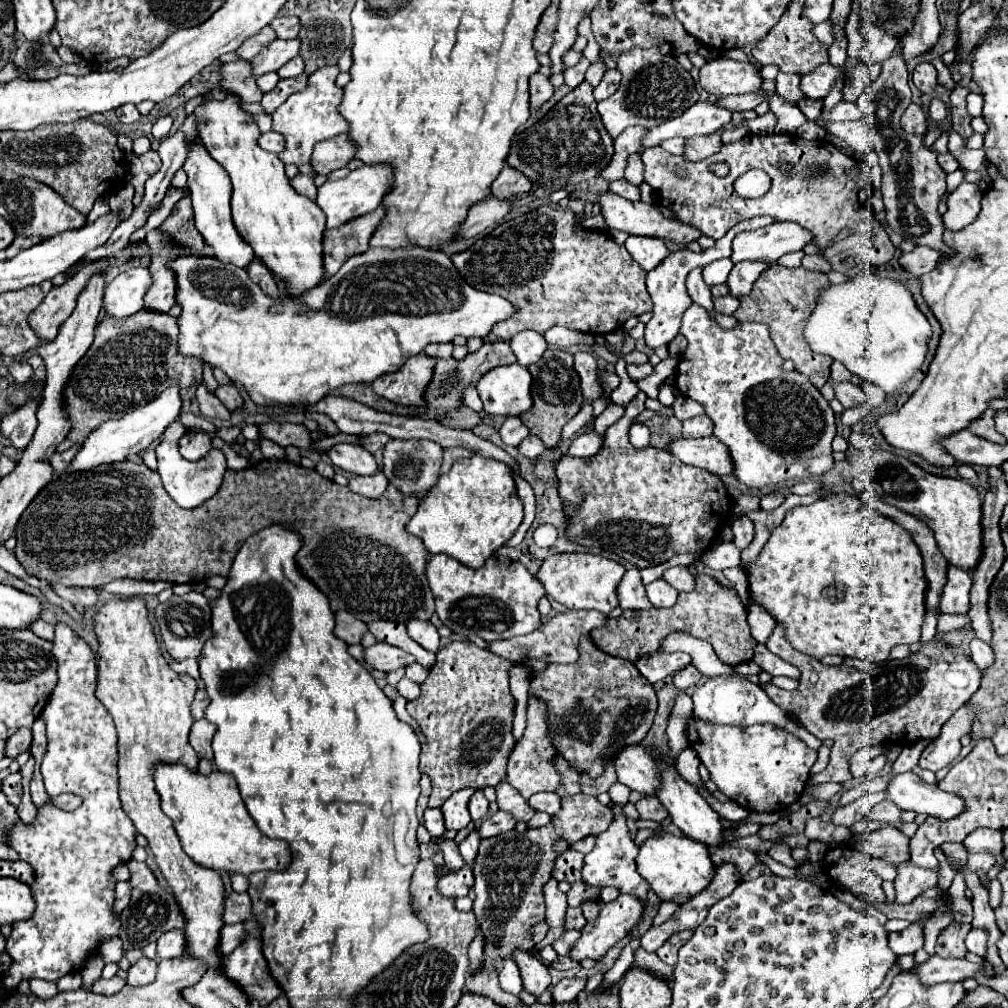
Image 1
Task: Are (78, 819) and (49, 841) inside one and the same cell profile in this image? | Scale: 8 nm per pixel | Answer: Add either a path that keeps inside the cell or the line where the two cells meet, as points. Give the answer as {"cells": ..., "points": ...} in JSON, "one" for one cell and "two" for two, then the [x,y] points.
{"cells":"one","points":[[62,829]]}

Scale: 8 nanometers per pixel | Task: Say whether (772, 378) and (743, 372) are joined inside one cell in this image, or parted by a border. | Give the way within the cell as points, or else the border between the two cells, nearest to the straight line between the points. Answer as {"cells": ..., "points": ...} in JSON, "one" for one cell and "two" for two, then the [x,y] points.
{"cells":"one","points":[[753,373]]}

